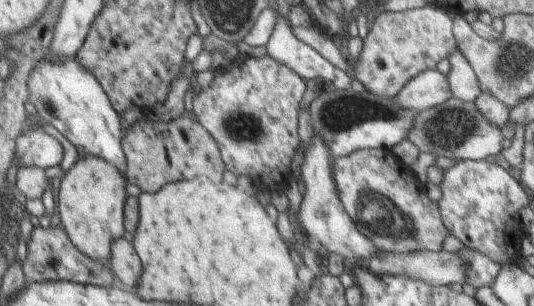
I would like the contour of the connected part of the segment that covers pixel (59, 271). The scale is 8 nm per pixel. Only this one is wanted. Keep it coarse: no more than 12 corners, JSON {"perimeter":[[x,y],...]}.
{"perimeter":[[37,226],[22,263],[26,283],[109,287],[110,267],[79,251],[61,226]]}

